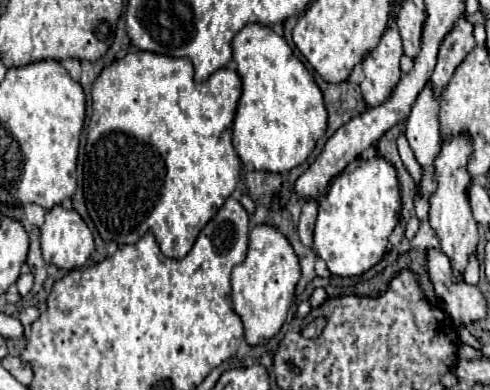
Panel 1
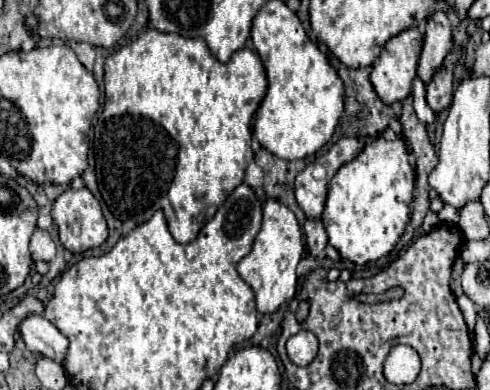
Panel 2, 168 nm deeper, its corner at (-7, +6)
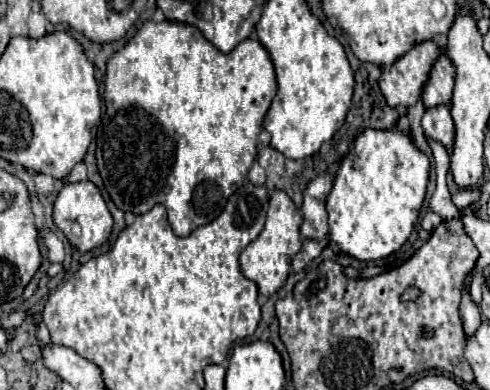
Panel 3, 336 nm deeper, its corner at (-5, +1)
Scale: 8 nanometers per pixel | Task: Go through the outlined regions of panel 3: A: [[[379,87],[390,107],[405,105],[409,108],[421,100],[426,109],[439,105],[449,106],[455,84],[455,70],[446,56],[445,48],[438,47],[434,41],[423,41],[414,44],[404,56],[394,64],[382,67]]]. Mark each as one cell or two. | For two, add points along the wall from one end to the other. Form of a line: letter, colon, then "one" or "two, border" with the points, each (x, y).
A: two, border (441, 48), (422, 88), (421, 99)

